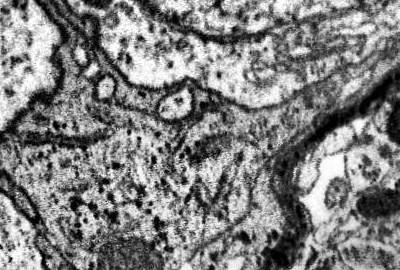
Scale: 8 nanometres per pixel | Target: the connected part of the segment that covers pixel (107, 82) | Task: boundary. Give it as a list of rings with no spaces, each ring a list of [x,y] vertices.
[[[104,75],[96,81],[96,97],[98,99],[108,101],[114,95],[114,89],[116,89],[116,81],[112,75]]]

